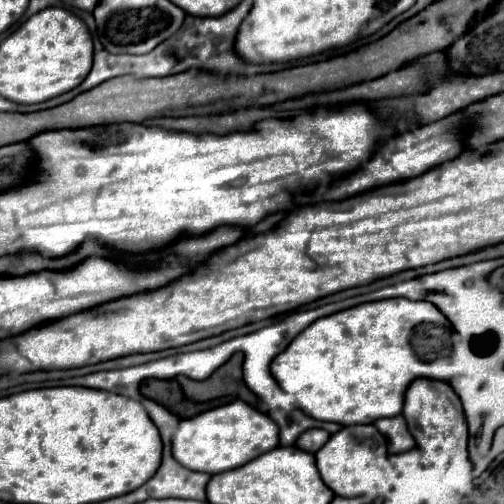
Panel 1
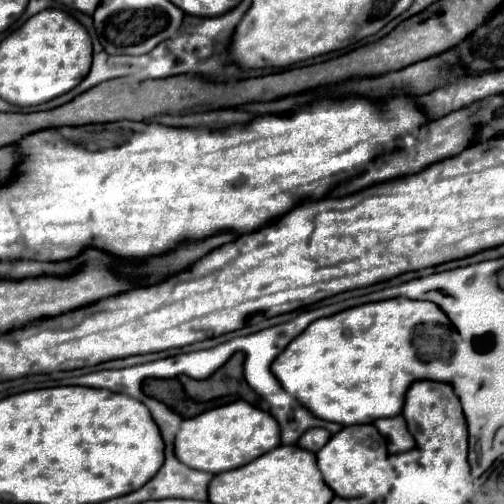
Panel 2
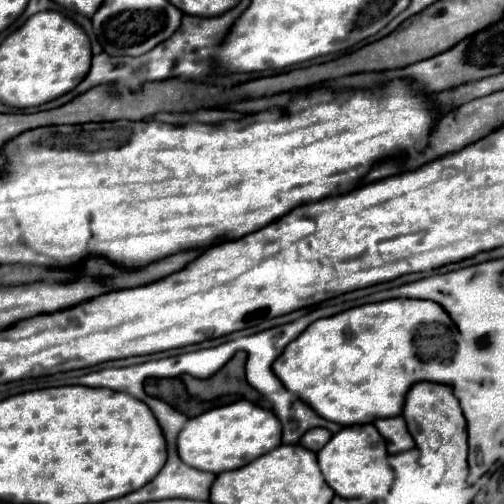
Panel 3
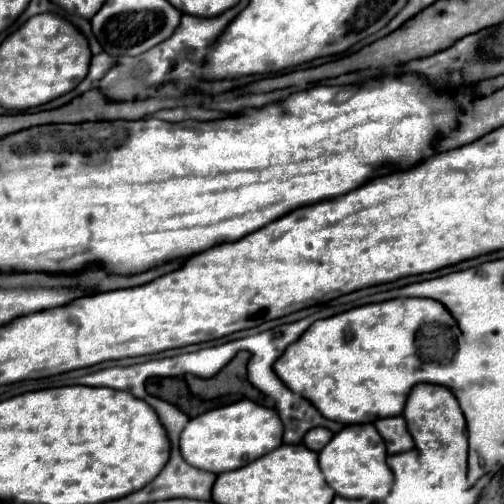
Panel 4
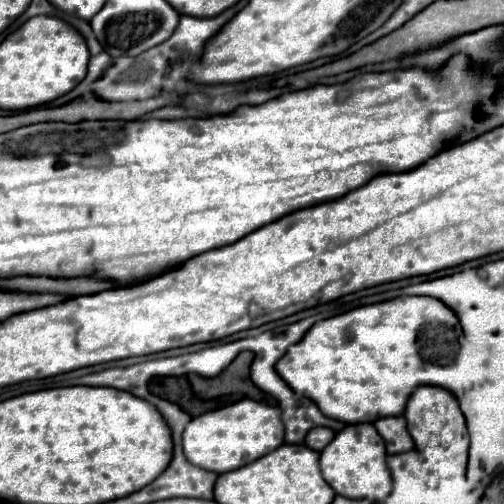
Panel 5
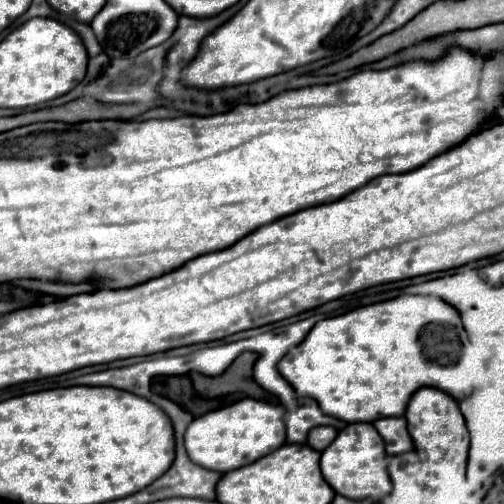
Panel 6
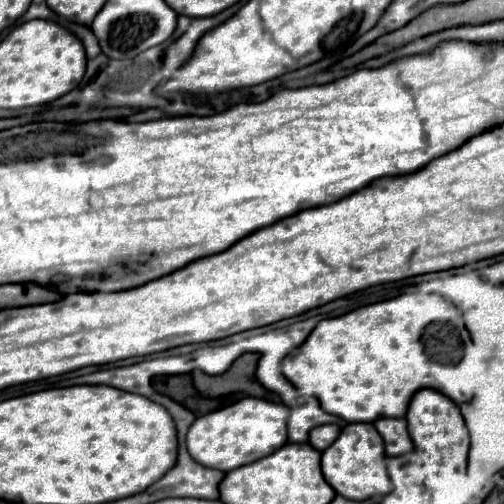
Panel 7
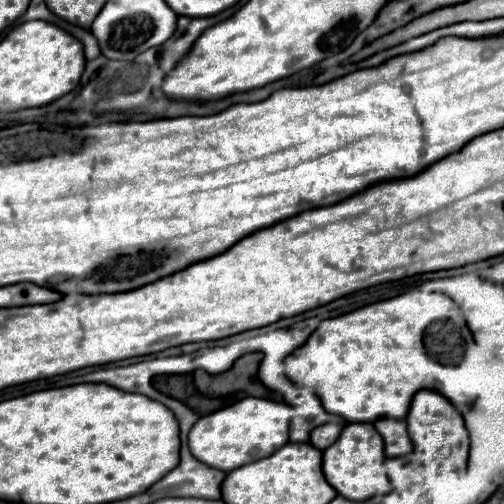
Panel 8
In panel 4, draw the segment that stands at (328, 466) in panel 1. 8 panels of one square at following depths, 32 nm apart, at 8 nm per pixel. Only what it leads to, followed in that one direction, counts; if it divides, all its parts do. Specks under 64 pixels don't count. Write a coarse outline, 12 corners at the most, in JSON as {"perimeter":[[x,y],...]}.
{"perimeter":[[344,426],[318,454],[344,498],[384,500],[392,488],[384,438]]}

